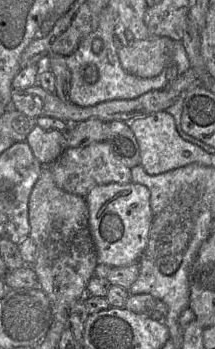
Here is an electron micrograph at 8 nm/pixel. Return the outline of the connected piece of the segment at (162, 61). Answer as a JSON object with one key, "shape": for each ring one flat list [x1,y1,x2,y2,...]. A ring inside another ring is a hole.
{"shape":[[151,37,137,40,119,50,123,69,140,78,157,76,173,59,174,40,168,37]]}

